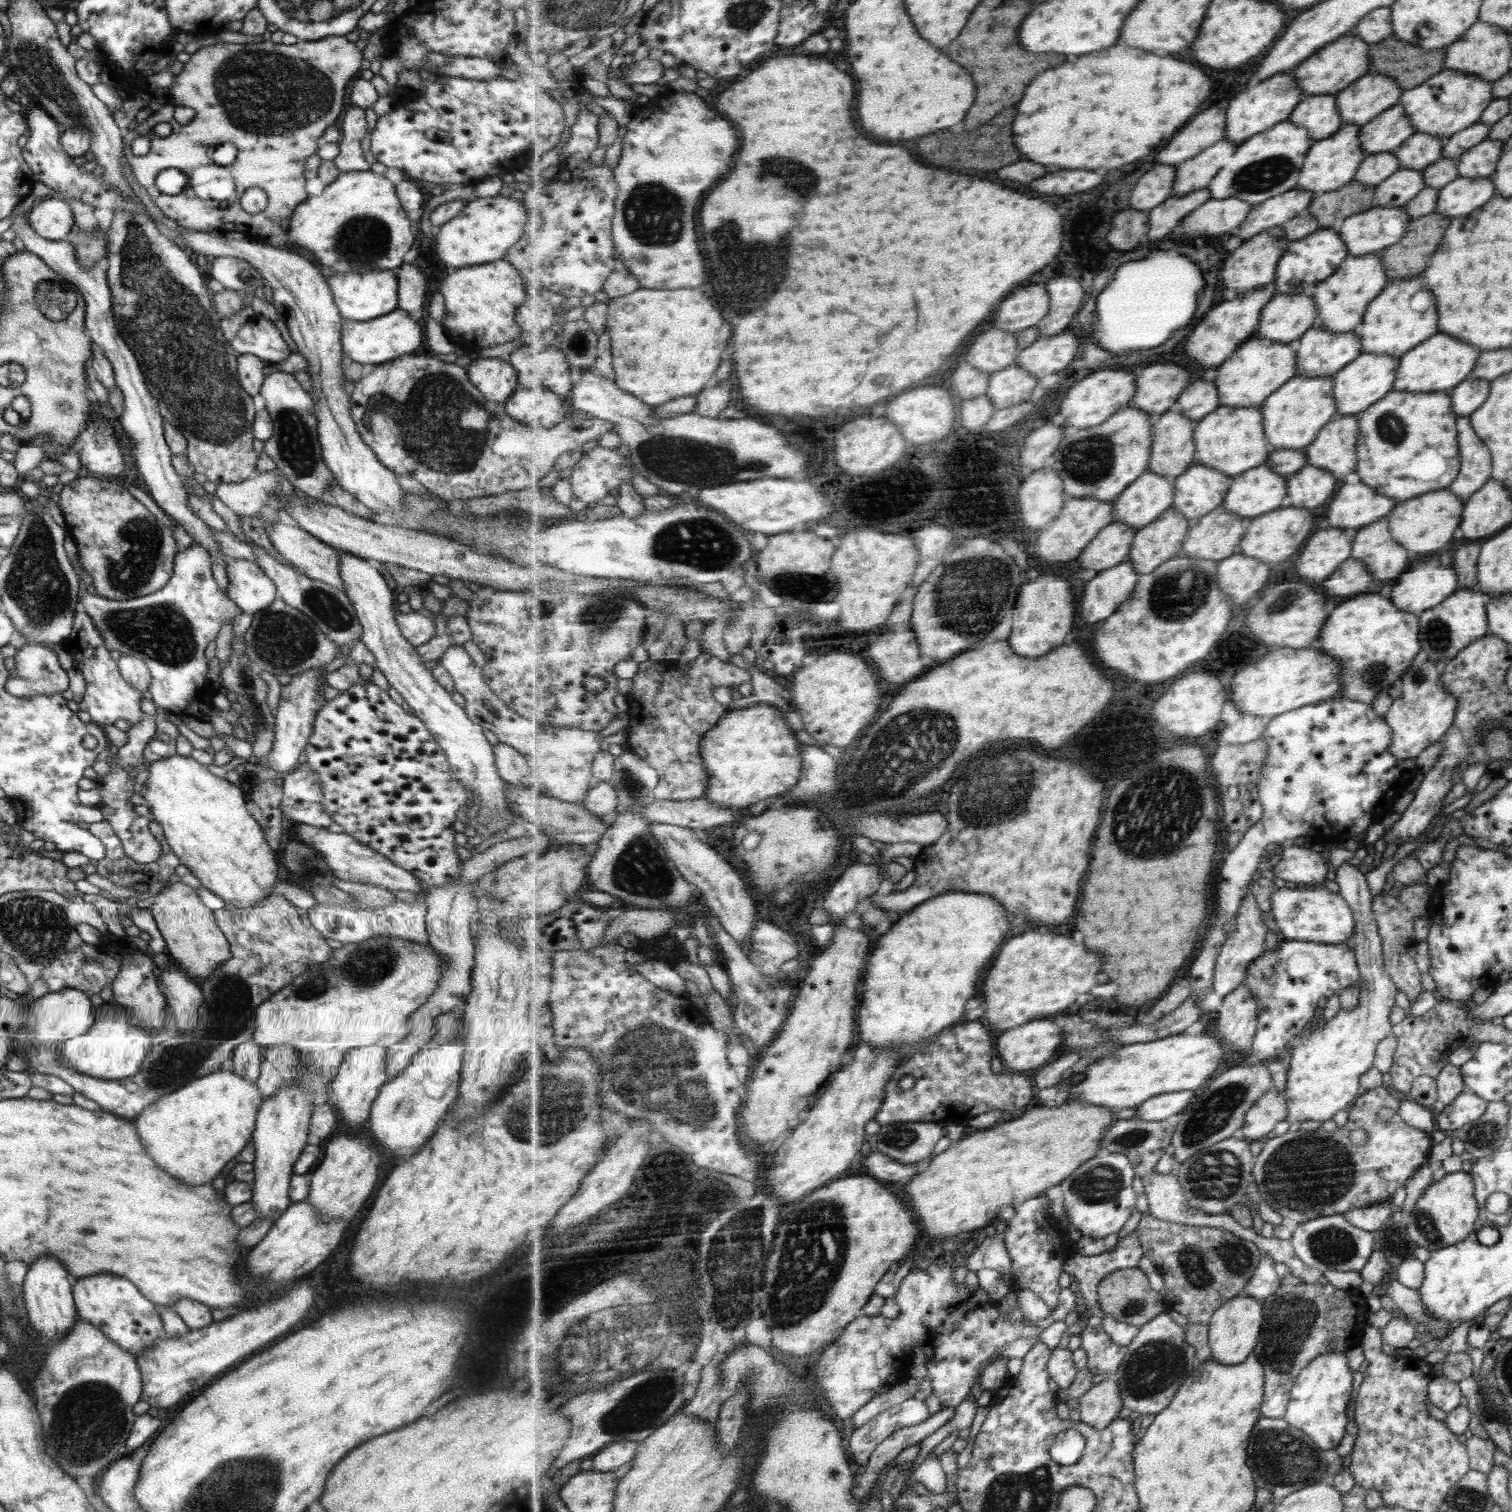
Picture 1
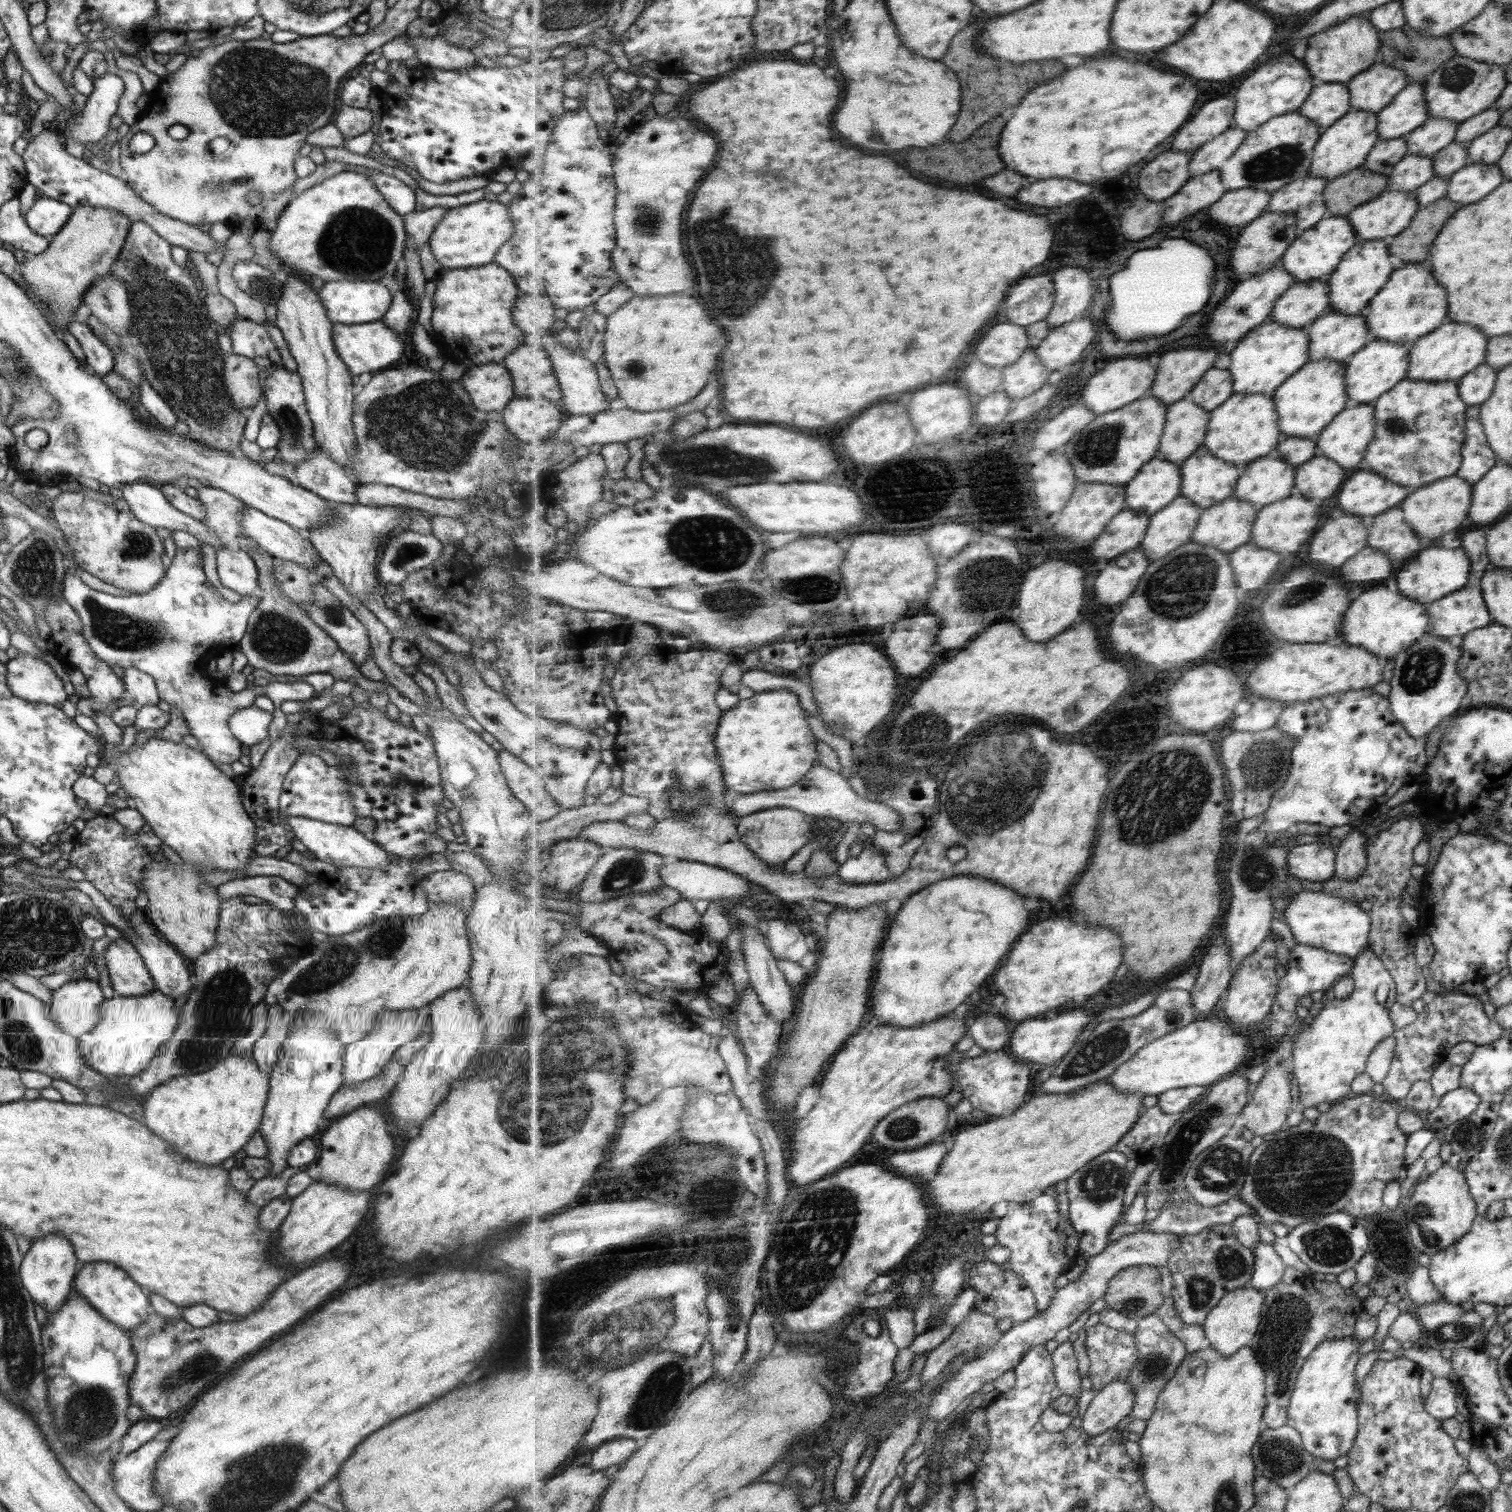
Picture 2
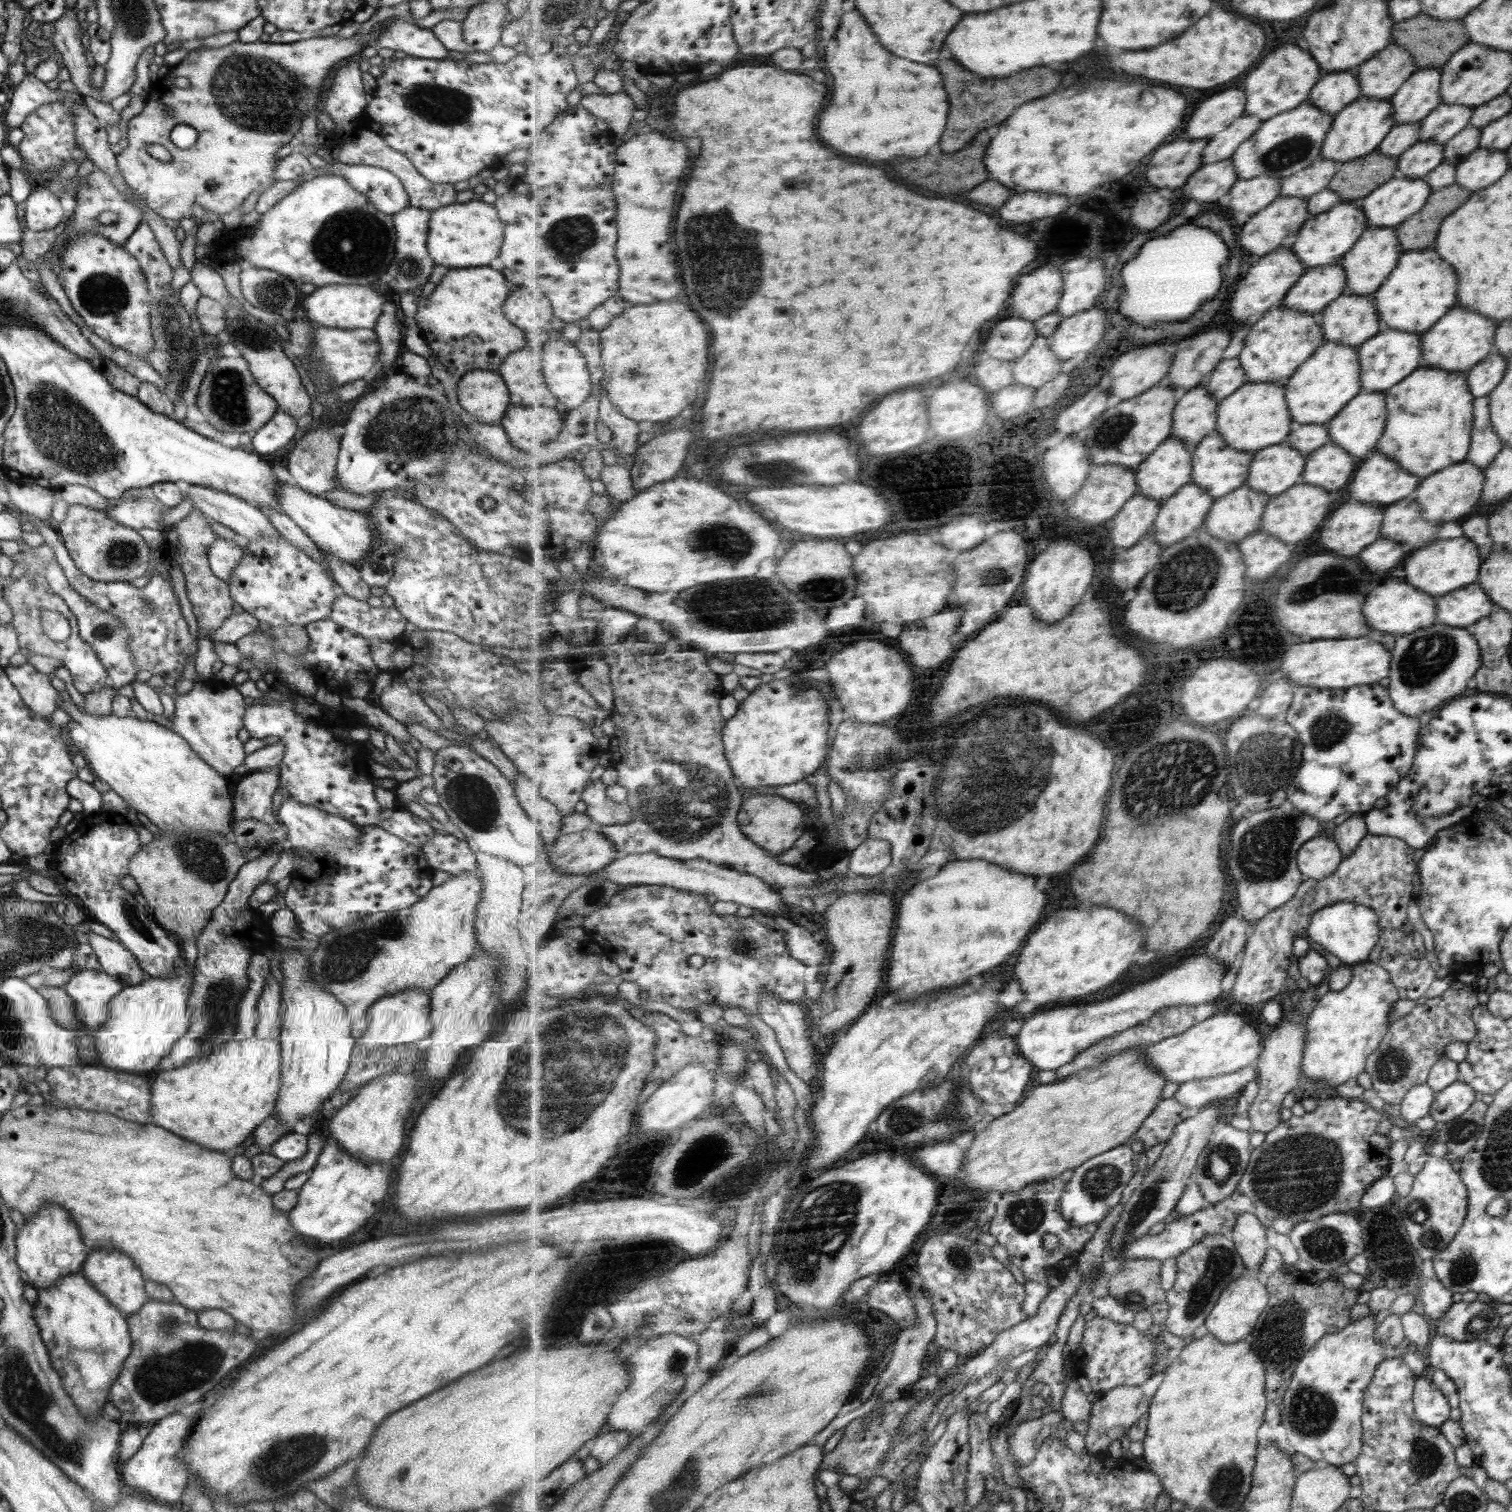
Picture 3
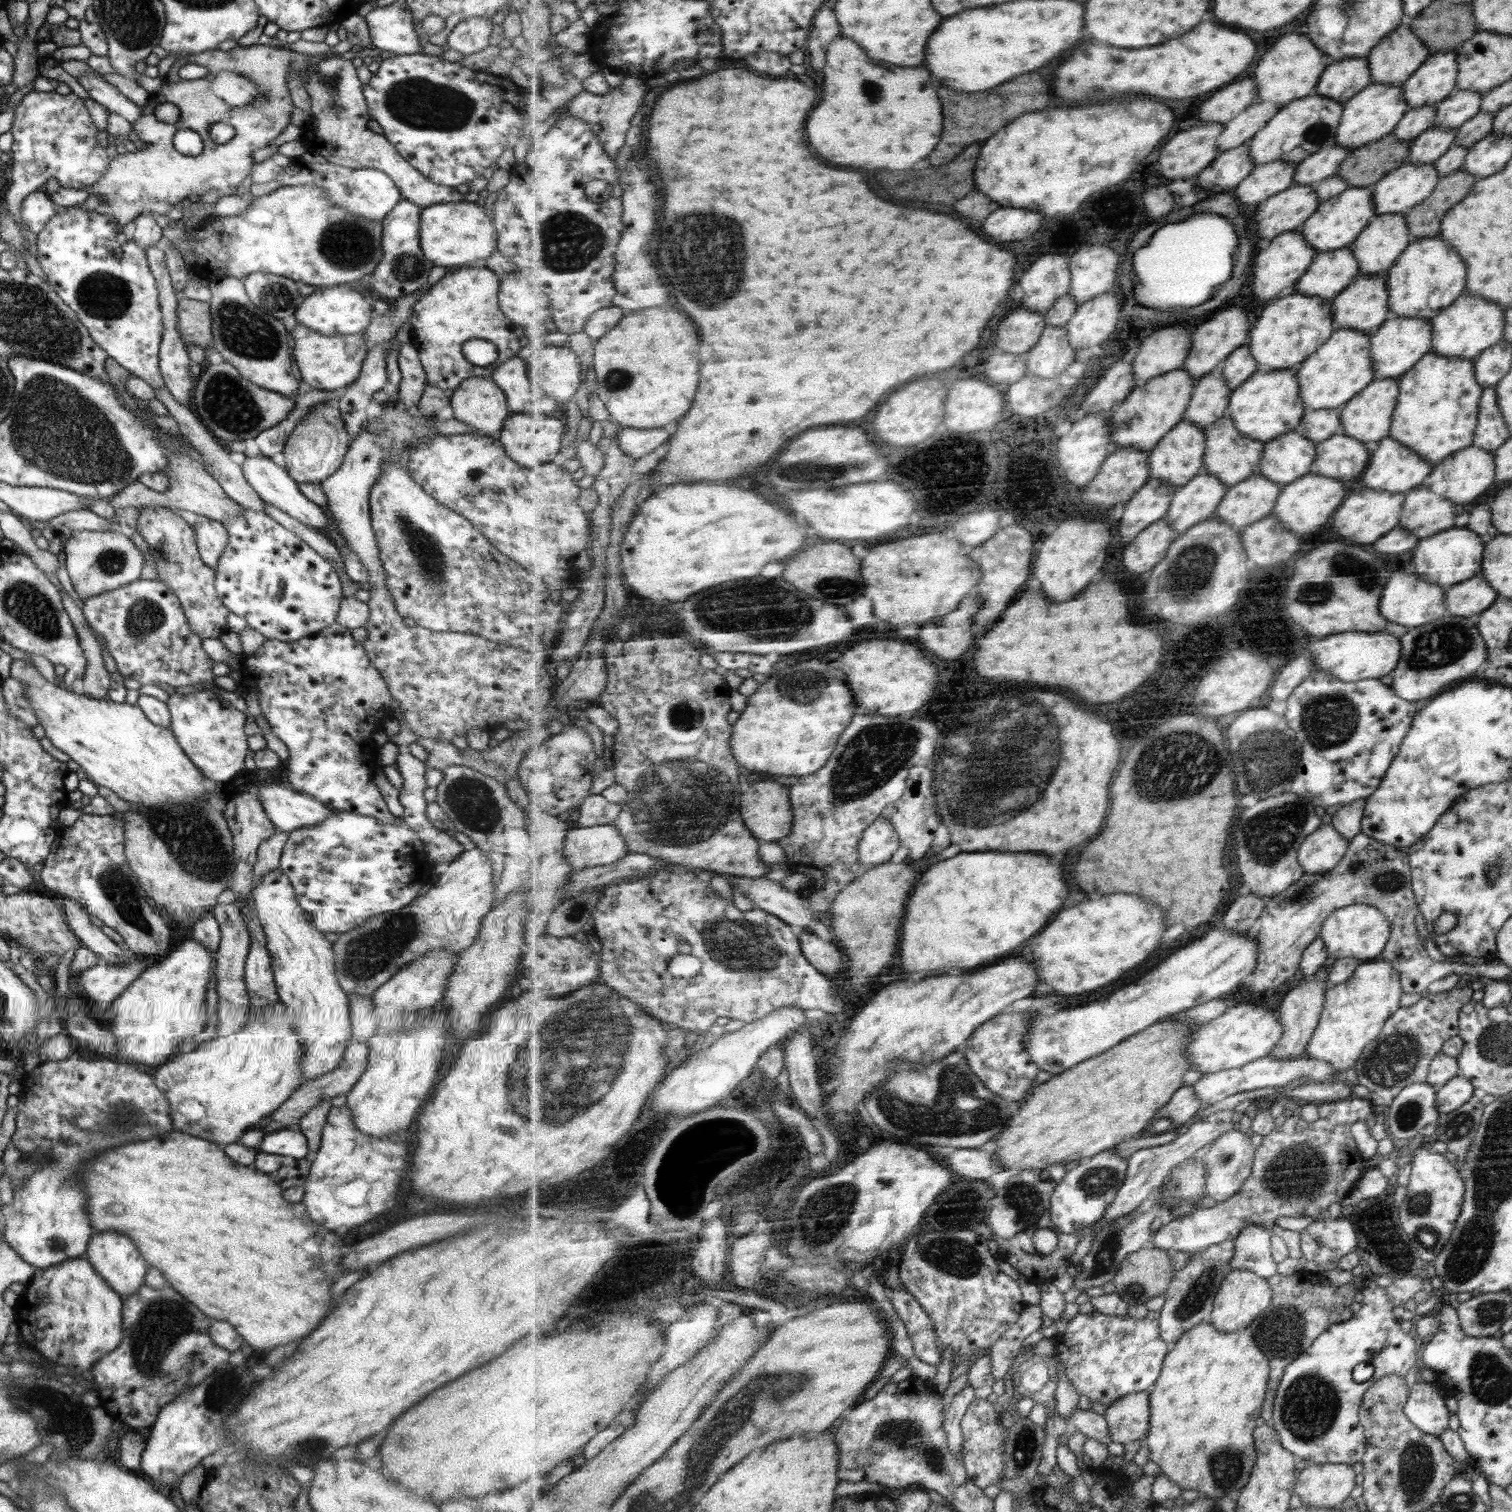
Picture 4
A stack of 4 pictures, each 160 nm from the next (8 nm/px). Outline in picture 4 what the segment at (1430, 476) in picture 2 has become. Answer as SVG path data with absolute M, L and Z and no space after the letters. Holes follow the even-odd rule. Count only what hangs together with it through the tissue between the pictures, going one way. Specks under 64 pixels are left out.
M1426 353L1399 379L1399 395L1389 436L1407 446L1432 466L1473 444L1483 388L1477 383L1471 360Z

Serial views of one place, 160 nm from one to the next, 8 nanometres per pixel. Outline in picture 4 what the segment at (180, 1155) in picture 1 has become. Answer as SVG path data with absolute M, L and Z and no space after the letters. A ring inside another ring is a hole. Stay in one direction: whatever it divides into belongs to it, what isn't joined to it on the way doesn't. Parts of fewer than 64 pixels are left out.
M280 1000L266 1005L260 1014L250 1017L250 1022L240 1032L202 1042L198 1050L188 1054L178 1053L168 1063L160 1066L154 1073L154 1084L170 1101L170 1116L176 1130L224 1147L236 1143L244 1131L262 1125L283 1102L286 1102L287 1098L290 1098L290 1095L300 1087L300 1077L303 1076L304 1071L301 1067L303 1060L298 1040L300 1036L296 1034L292 1020L286 1014L287 1011L287 1006ZM190 1100L206 1108L205 1119L201 1121L184 1119L182 1102Z

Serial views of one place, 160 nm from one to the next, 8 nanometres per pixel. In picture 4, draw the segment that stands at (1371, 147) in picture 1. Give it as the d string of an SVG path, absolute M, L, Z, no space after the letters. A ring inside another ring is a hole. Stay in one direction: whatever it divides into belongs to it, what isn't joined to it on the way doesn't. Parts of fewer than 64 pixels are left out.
M1446 49L1431 54L1403 83L1402 92L1410 108L1436 105L1456 88L1455 49Z

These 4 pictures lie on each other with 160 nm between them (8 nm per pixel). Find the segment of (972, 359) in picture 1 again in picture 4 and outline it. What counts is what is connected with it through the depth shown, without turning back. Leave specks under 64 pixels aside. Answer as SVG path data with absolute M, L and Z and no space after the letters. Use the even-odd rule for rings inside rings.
M1022 307L1001 320L996 350L1028 355L1041 341L1047 325L1045 315Z

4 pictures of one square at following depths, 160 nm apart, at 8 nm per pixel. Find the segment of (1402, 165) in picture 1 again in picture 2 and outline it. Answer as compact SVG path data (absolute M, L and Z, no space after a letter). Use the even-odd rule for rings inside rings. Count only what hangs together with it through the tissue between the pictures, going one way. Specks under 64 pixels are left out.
M1428 118L1406 137L1408 153L1432 157L1456 137L1459 124L1444 118Z

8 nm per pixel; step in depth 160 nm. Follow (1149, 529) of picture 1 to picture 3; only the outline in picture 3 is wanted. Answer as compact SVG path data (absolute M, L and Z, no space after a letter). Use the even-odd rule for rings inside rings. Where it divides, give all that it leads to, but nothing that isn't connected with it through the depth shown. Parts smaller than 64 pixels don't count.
M1194 482L1165 500L1154 529L1160 546L1164 550L1170 548L1204 528L1215 501L1204 487Z

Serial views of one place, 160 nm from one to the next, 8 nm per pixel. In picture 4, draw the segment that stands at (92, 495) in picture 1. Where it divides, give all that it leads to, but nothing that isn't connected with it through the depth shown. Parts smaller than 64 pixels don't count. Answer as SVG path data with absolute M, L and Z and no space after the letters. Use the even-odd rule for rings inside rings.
M72 530L70 537L64 538L63 548L66 569L82 602L139 580L145 565L144 554L132 540L114 530Z

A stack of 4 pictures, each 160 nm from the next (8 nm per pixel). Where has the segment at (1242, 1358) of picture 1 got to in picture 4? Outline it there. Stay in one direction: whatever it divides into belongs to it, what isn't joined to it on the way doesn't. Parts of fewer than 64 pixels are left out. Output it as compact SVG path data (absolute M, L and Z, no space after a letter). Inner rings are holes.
M1233 1270L1226 1277L1218 1293L1213 1313L1213 1323L1221 1331L1249 1329L1252 1322L1256 1318L1260 1318L1260 1314L1268 1311L1272 1304L1274 1304L1274 1289L1269 1279L1258 1276L1253 1270Z

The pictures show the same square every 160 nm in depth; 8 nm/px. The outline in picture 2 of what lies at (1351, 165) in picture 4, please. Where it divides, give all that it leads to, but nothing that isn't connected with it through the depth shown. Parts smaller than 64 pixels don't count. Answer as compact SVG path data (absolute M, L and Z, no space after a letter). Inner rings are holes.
M1364 166L1331 179L1323 193L1327 214L1347 217L1354 208L1378 198L1387 188L1387 179Z

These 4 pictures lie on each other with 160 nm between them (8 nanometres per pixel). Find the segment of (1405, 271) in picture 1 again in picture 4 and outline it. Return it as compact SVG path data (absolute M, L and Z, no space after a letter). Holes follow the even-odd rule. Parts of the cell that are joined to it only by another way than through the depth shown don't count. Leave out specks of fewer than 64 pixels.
M1463 166L1441 176L1430 197L1404 214L1410 238L1440 235L1444 215L1454 204L1462 202L1477 179Z

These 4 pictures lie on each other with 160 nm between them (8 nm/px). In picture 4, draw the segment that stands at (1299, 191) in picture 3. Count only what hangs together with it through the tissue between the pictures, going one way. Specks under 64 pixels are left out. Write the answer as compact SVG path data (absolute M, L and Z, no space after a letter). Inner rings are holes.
M1336 142L1332 146L1322 147L1319 153L1309 155L1299 164L1296 184L1313 186L1315 182L1336 175L1350 153L1350 149L1342 148Z

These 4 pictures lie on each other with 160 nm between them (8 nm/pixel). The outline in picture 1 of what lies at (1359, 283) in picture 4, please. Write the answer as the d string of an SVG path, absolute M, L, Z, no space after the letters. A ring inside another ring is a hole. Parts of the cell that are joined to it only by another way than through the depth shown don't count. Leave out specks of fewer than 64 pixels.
M1319 324L1297 345L1299 374L1303 377L1333 376L1356 360L1363 346L1353 331L1333 333Z

